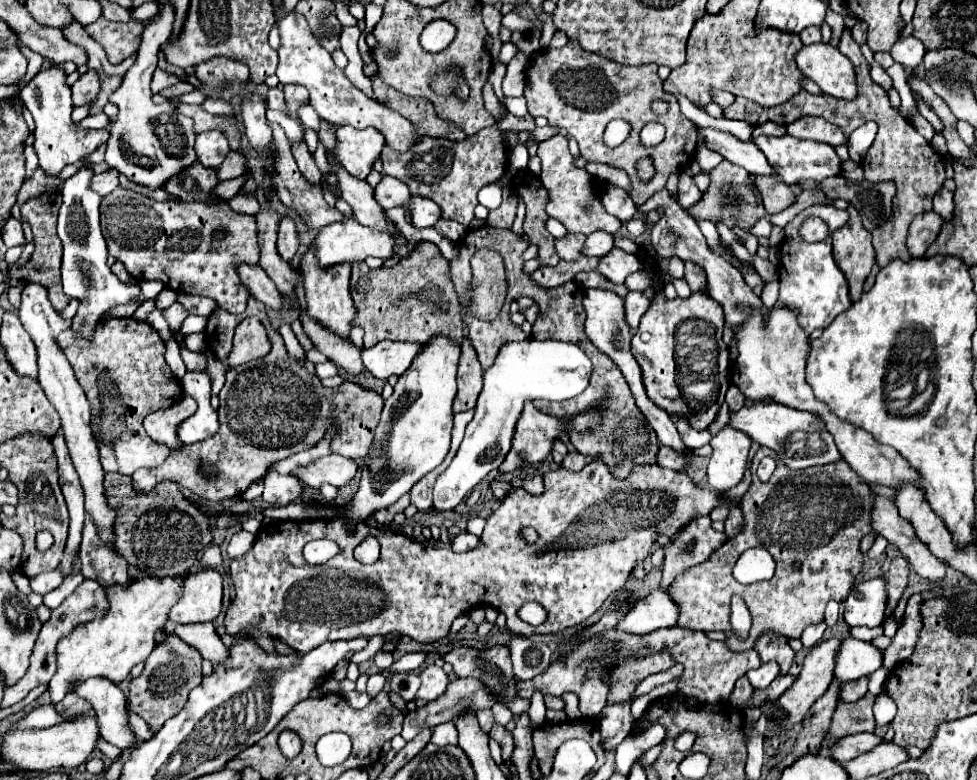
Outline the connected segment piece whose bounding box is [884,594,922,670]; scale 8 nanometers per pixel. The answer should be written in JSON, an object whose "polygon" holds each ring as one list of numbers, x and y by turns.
{"polygon":[[914,594,908,598,906,610,898,622,898,632,884,654,886,670,894,670,898,664,902,664,904,660,908,660,912,656,916,642,920,640,920,630,922,630,920,606,922,606,922,596]]}

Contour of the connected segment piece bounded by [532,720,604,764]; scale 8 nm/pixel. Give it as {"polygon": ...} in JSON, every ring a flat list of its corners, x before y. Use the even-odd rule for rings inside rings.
{"polygon":[[584,720,584,722,560,722,560,724,542,724,534,730,532,734,534,738,534,752,538,756,538,760,552,760,552,756,556,754,558,746,570,738,582,738,586,740,592,750,598,756,598,764,604,762,604,752,602,752,602,738,600,738,600,730,598,724,592,720]]}

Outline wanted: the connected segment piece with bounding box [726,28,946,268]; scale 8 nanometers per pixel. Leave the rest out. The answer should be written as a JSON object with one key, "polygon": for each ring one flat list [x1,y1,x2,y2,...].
{"polygon":[[844,28,842,36,840,36,838,50,844,56,848,56,850,62,856,66,856,78,860,82,860,94,852,102,836,100,836,98,824,96,824,94,812,96,806,90,792,96,788,102,772,106,772,108,764,108,764,106,756,104,754,100,748,100,748,98,738,98,730,108,726,108,726,118,744,120,750,124,764,124,768,120,776,122,776,124,790,124,802,116,822,116,828,122,840,126,844,136,850,136,864,122,874,120,878,124,878,134,876,134,874,144,868,148,868,158,862,160,864,176,870,182,880,182,880,180,894,180,896,182,896,210,894,210,892,218,888,220,888,228,880,228,880,230,872,232,872,244,876,248,876,262,880,264,880,268,884,268,894,258,902,258,902,260,910,258,908,248,906,248,906,236,908,236,910,222,914,220,916,214,932,210,932,196,942,188,942,184,946,180,944,158,928,144,928,140,922,134,916,132,916,128,908,120,904,120,898,114,898,110,892,108,888,92,872,80,870,70,868,70,868,62,862,56,860,46,854,42,852,32,848,28]]}

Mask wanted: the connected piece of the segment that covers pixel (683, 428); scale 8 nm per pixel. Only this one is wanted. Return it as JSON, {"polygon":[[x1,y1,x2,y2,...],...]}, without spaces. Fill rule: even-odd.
{"polygon":[[676,418,676,426,678,426,678,432,680,432,680,436,682,436,684,444,686,444,690,450,694,450,694,448,700,448,700,446,708,444,708,442,710,442,710,438,712,438,708,430,702,430,702,432,692,430,692,428,690,428,690,424,688,424,688,420,684,420,684,418]]}

